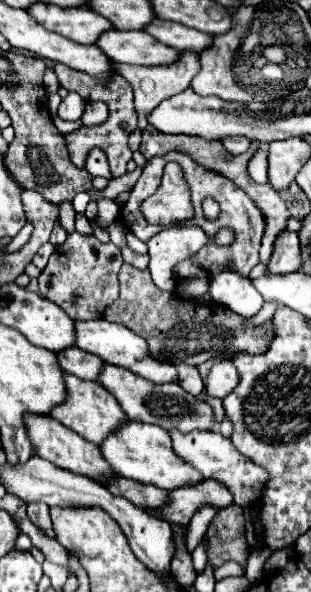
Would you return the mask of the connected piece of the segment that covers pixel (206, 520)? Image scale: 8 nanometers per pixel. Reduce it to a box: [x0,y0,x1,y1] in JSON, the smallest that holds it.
[186,504,220,552]

